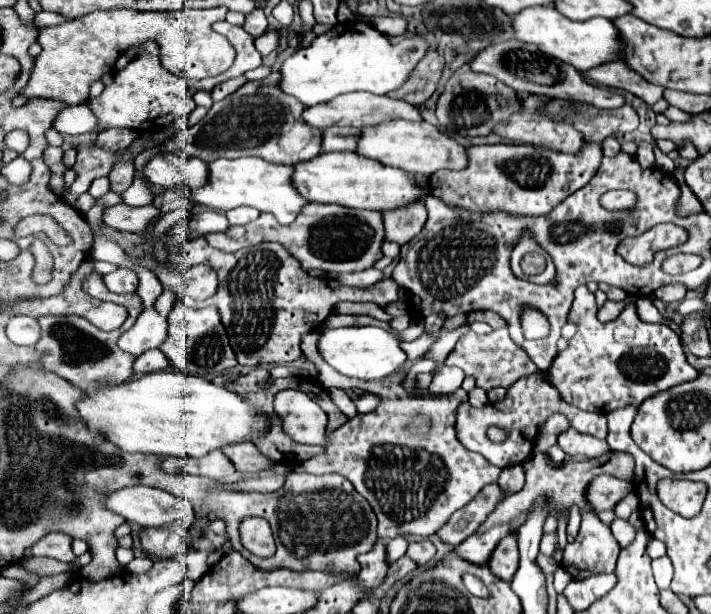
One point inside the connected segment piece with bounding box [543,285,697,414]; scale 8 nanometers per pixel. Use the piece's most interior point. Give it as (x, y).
(642, 359)

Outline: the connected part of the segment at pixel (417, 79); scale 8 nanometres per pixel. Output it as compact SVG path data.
M429 52L411 72L411 78L407 78L407 82L389 96L411 104L423 104L435 92L441 70L443 70L443 56Z

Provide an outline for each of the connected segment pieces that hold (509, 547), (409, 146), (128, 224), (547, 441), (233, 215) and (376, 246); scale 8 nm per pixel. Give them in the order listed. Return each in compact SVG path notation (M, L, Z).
M515 536L503 538L499 542L499 546L495 546L495 550L491 554L491 562L487 562L489 570L505 582L511 580L511 576L517 570L517 564L519 564L519 550L517 550Z
M381 122L379 126L365 126L359 134L359 146L355 150L365 158L383 162L385 166L395 166L399 170L407 170L411 174L427 174L431 176L437 170L461 170L467 166L465 148L459 146L455 140L441 134L435 126L427 122Z
M117 204L117 206L105 208L103 224L109 228L115 228L115 230L121 230L121 232L141 232L157 216L159 216L159 210L155 206L133 208L127 204Z
M559 412L551 414L543 422L543 426L539 428L539 432L535 436L535 448L533 450L535 452L547 452L553 444L557 444L557 436L565 430L569 430L569 420L565 418L565 414L559 414Z
M237 208L237 210L227 212L227 218L231 220L231 224L245 224L249 220L255 220L257 216L259 216L259 212L251 210L251 208Z
M307 204L289 226L281 226L273 214L261 214L255 222L245 226L229 226L225 232L205 234L205 238L209 246L223 252L237 252L259 242L279 242L293 258L299 258L305 272L355 272L371 268L373 262L381 258L381 242L385 232L381 212L377 210L355 210L339 204Z

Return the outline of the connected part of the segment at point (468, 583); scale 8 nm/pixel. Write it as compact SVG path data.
M463 574L463 584L465 584L465 588L467 588L473 596L481 596L481 598L485 598L485 596L489 594L487 586L483 586L483 582L481 582L479 578L471 576L471 574Z

